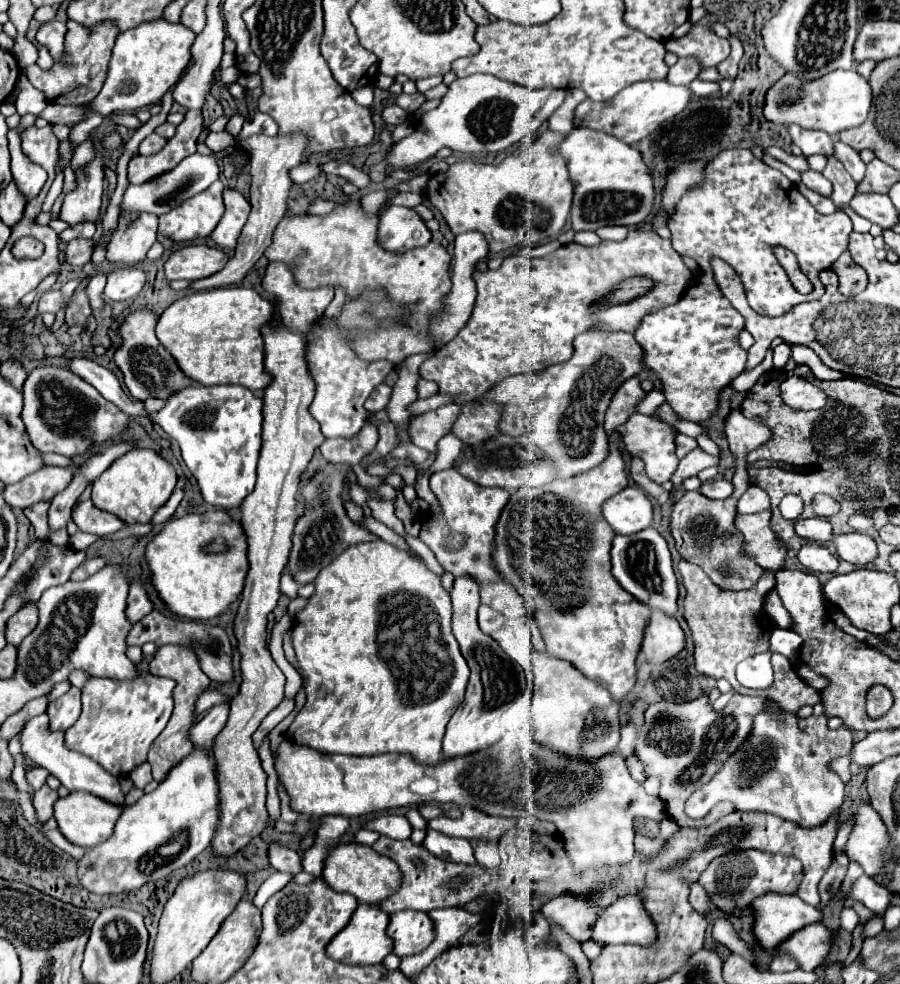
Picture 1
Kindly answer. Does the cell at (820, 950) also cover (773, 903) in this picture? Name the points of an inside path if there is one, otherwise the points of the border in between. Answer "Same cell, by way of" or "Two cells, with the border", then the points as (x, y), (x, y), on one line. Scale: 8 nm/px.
Two cells, with the border (778, 949), (780, 944), (783, 944), (796, 932), (802, 930), (802, 928), (822, 921)

